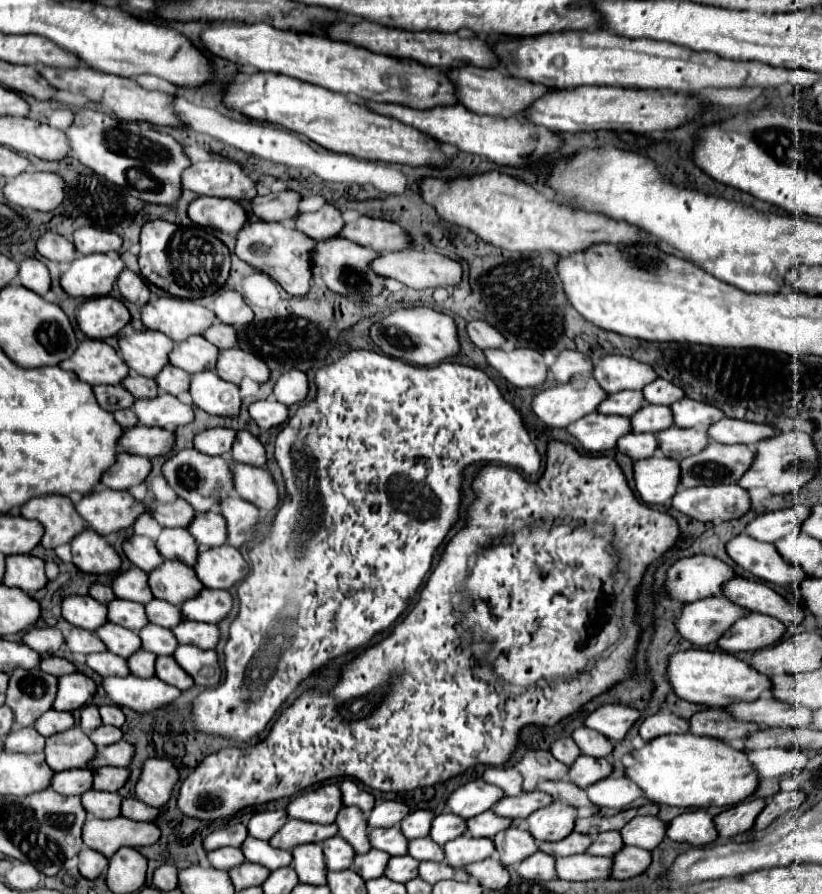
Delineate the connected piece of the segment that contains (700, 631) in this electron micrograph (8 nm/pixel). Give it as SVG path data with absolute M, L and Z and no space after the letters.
M714 595L684 605L680 617L676 619L676 629L692 645L706 647L710 643L716 643L726 627L738 619L738 615L746 613L746 609L730 603L724 595Z

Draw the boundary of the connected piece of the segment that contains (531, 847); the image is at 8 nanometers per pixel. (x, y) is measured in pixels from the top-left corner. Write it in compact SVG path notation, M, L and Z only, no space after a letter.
M510 827L502 833L498 833L494 837L494 843L496 843L496 851L500 853L500 861L506 867L514 865L538 851L534 837L520 827Z

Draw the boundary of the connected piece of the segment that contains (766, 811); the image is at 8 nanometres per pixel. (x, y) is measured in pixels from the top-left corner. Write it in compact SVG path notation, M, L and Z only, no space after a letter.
M798 789L798 791L778 791L770 801L768 805L762 809L762 813L756 817L754 821L754 829L766 829L776 817L780 817L782 813L790 811L790 809L796 809L802 805L804 801L804 793Z

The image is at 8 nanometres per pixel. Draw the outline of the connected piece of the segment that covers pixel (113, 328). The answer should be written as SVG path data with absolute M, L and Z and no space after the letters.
M94 297L74 311L78 327L92 339L106 339L130 323L130 313L122 301L114 297Z

